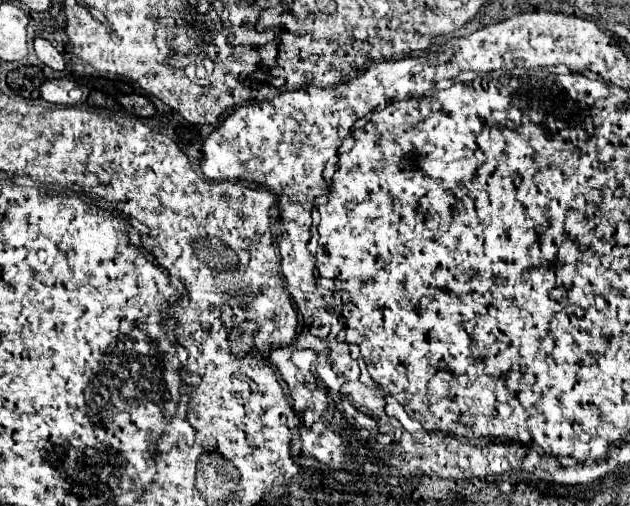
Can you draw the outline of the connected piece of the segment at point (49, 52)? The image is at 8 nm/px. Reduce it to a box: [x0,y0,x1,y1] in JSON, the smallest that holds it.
[34,38,66,70]

